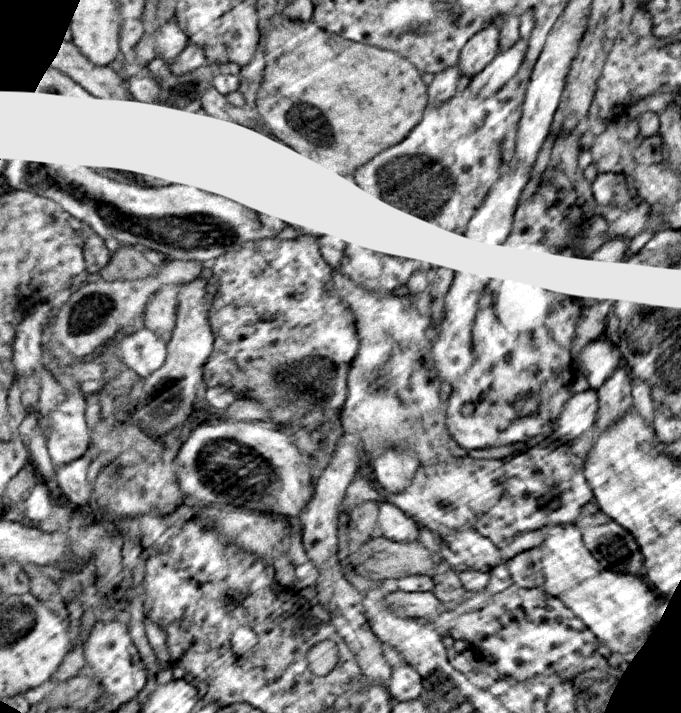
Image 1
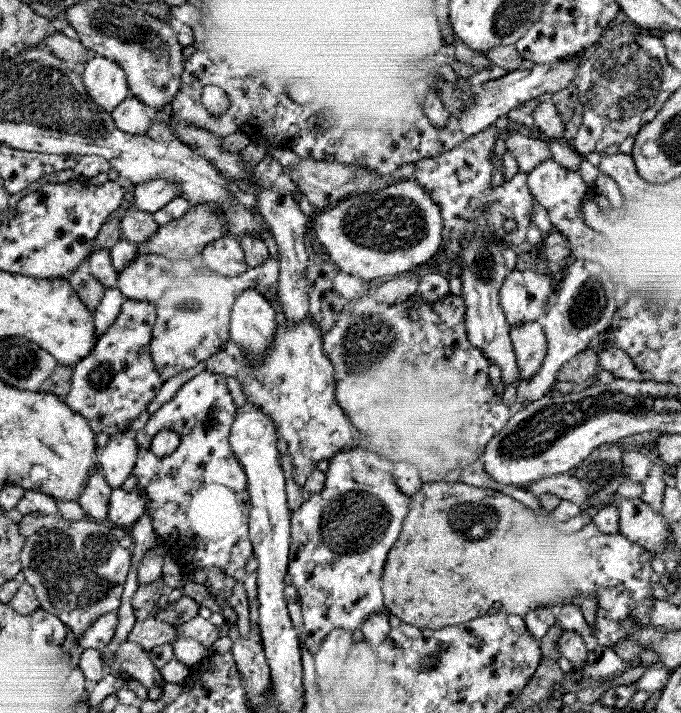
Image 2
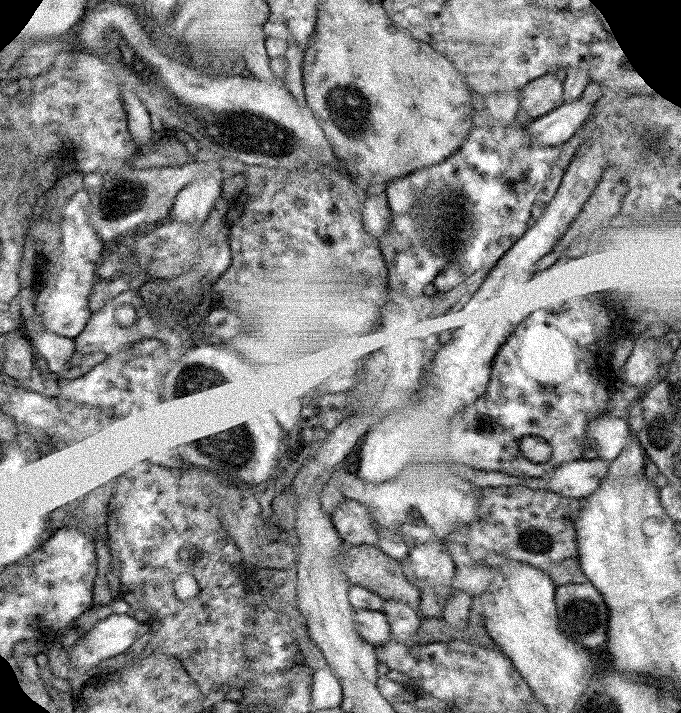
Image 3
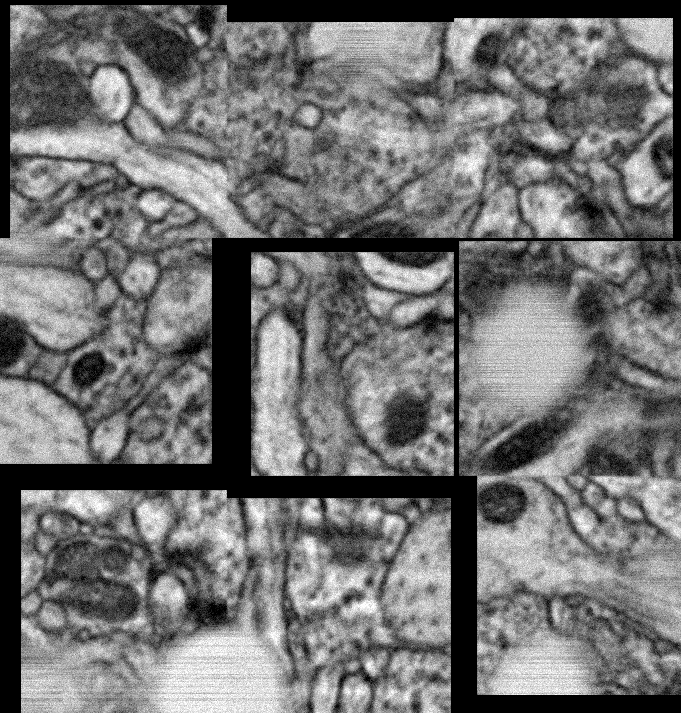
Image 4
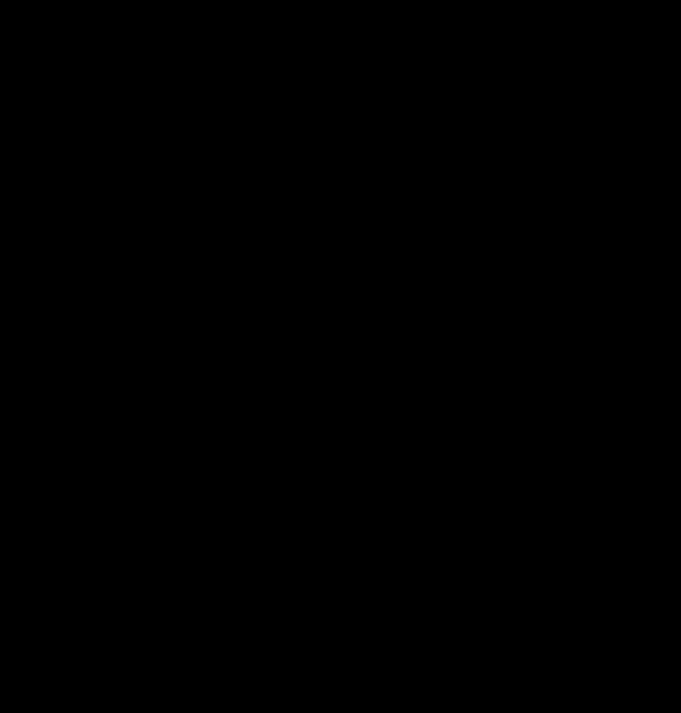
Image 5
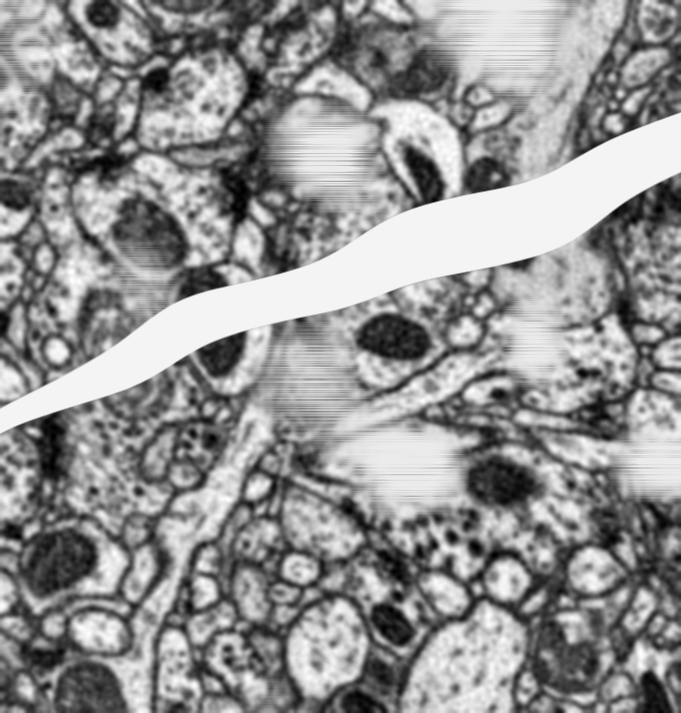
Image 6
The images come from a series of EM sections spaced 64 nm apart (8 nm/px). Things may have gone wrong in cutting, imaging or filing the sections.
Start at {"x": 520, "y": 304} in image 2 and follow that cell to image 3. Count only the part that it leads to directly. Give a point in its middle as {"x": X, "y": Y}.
{"x": 166, "y": 250}

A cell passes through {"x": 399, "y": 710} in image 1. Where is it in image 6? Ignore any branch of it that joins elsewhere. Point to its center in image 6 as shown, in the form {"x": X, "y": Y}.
{"x": 100, "y": 631}

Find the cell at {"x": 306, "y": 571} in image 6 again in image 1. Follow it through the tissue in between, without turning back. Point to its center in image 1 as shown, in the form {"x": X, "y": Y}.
{"x": 472, "y": 549}

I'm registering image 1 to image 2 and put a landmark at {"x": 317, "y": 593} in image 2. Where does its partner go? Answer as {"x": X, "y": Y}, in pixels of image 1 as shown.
{"x": 481, "y": 139}

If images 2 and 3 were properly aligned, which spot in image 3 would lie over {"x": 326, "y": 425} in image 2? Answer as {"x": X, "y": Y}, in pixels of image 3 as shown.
{"x": 398, "y": 314}

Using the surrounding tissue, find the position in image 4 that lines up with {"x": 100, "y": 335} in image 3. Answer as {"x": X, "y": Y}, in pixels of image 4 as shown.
{"x": 501, "y": 212}

